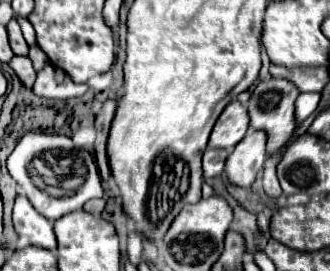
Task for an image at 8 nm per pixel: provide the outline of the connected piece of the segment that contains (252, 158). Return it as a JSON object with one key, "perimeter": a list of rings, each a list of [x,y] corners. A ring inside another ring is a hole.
{"perimeter":[[[248,131],[226,159],[224,177],[236,187],[250,187],[266,161],[266,133]]]}

